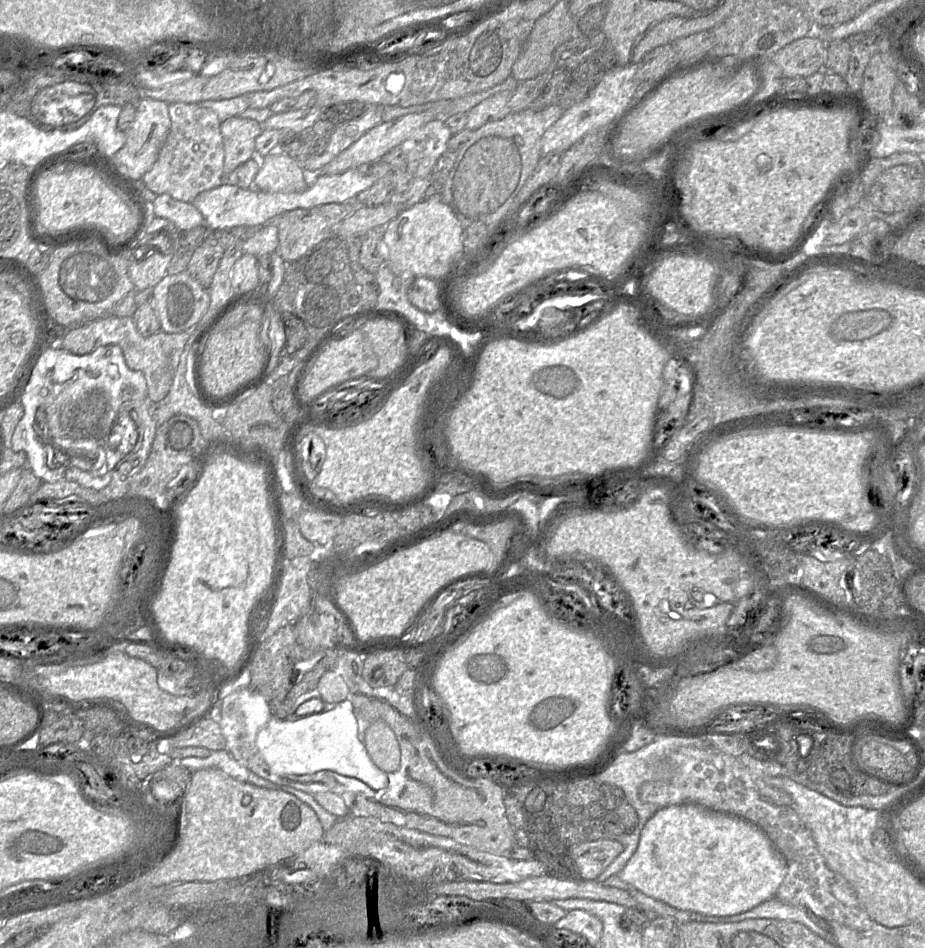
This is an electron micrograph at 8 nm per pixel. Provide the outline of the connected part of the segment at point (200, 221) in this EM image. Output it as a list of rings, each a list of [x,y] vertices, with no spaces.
[[[168,194],[157,195],[153,208],[156,217],[170,220],[179,231],[205,225],[203,215],[192,202],[179,201]]]

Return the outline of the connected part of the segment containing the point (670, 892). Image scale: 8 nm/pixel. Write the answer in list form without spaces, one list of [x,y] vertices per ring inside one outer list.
[[[706,804],[661,807],[643,827],[636,851],[618,873],[637,890],[674,908],[725,917],[740,914],[773,898],[787,874],[787,863],[756,824]]]

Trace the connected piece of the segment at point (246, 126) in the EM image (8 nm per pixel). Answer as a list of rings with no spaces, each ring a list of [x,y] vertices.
[[[239,116],[221,123],[225,180],[238,166],[255,157],[255,140],[262,131],[262,124]]]

